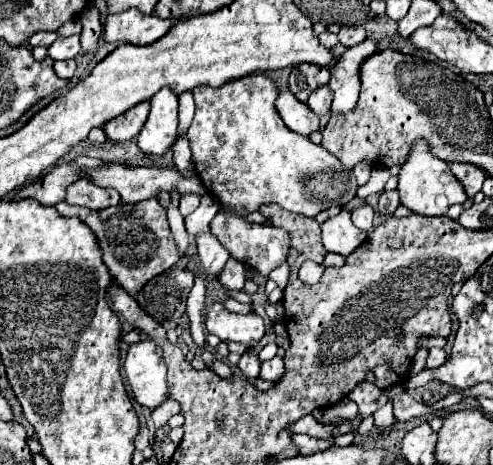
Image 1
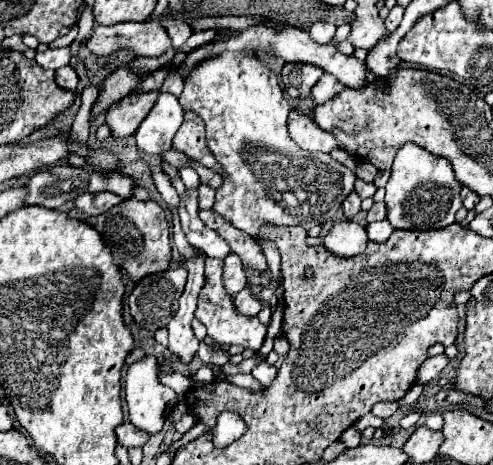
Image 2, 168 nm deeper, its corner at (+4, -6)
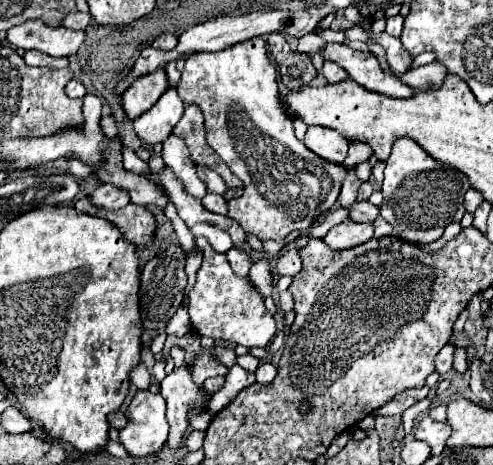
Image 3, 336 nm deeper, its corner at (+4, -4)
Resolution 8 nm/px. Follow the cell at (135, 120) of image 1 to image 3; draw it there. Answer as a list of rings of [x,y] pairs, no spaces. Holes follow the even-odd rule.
[[[156,70],[144,78],[138,78],[128,92],[122,94],[122,110],[128,116],[128,120],[136,120],[146,110],[152,108],[152,104],[168,90],[168,80],[164,70]]]

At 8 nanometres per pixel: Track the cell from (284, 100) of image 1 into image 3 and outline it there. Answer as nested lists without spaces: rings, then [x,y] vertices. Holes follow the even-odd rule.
[[[308,126],[306,136],[304,136],[304,144],[320,158],[342,164],[350,142],[336,130],[328,130],[324,126]]]

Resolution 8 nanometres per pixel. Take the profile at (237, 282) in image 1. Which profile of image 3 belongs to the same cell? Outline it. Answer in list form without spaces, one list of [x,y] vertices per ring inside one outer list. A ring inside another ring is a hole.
[[[230,248],[230,250],[226,252],[226,256],[228,256],[228,262],[230,262],[230,266],[232,266],[232,270],[234,270],[236,276],[240,276],[240,278],[248,276],[248,270],[250,270],[250,266],[252,266],[252,260],[250,260],[250,256],[248,256],[244,250],[240,250],[240,248]]]

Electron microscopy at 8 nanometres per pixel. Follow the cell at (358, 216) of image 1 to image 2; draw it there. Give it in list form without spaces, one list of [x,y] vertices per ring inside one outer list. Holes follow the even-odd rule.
[[[350,192],[348,194],[348,198],[344,200],[344,204],[342,204],[342,210],[344,210],[344,216],[346,218],[352,218],[352,216],[356,216],[358,212],[360,212],[360,196],[356,194],[356,192]]]

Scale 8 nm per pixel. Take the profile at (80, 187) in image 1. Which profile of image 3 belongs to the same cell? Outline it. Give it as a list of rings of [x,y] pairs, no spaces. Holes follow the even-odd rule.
[[[102,184],[88,196],[90,202],[98,208],[112,208],[112,210],[118,210],[118,208],[124,208],[130,198],[126,192],[114,188],[111,184]]]

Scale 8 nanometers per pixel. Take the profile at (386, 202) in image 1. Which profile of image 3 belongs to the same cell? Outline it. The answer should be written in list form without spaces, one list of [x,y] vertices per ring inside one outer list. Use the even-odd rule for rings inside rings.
[[[356,202],[356,204],[350,208],[350,218],[352,218],[354,222],[372,224],[378,216],[380,216],[380,206],[374,206],[374,204],[370,204],[370,202]]]

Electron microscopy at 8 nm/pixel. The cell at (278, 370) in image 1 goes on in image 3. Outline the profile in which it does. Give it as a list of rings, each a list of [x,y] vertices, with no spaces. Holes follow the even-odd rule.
[[[262,362],[256,370],[256,382],[258,384],[270,384],[276,376],[276,368],[270,362]]]

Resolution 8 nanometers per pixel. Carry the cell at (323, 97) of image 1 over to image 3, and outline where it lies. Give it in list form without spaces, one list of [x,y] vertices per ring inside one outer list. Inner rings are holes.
[[[324,62],[322,74],[324,74],[324,78],[326,78],[328,84],[336,84],[336,82],[342,82],[342,80],[348,78],[346,70],[342,70],[340,66],[336,66],[334,62]]]

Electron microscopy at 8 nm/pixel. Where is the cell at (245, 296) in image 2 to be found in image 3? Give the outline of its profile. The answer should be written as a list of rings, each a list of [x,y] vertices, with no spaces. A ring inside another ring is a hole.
[[[266,260],[256,262],[256,264],[250,268],[248,278],[252,280],[254,288],[262,294],[262,298],[268,298],[268,296],[272,294],[272,272],[270,272],[270,264],[268,264]]]

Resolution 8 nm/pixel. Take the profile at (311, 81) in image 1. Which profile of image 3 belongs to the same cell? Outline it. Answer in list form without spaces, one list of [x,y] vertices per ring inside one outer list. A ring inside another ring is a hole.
[[[276,32],[268,36],[268,50],[278,66],[280,80],[290,90],[302,90],[316,78],[316,68],[308,54],[298,54],[290,50],[284,34]]]

